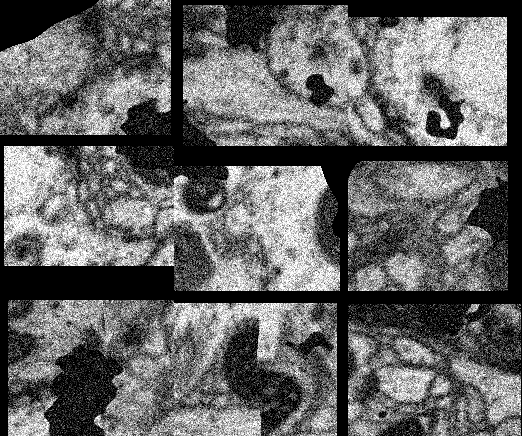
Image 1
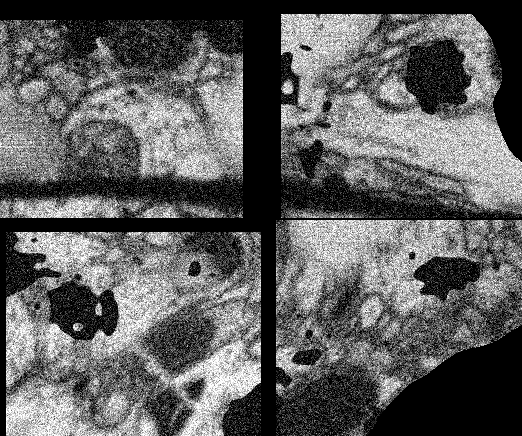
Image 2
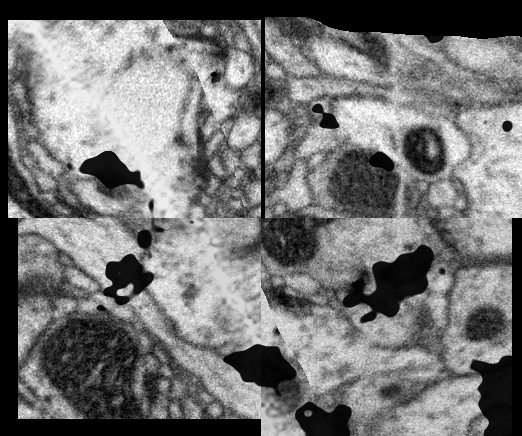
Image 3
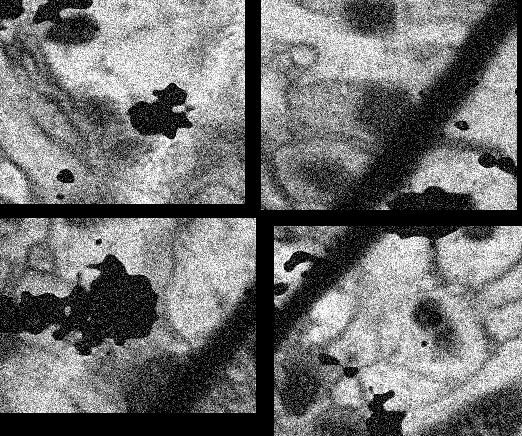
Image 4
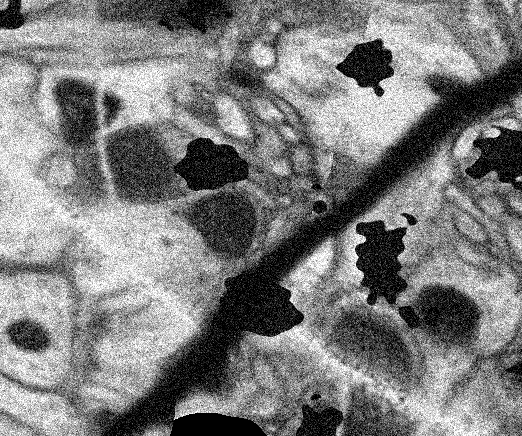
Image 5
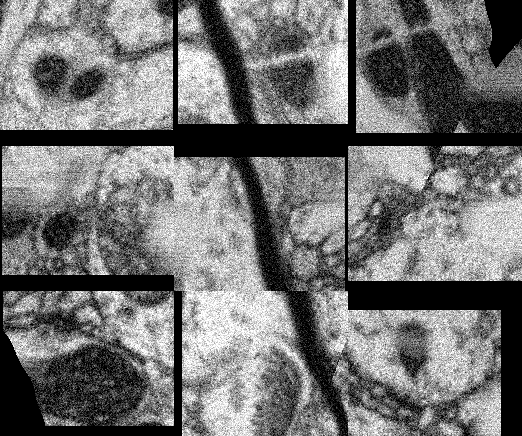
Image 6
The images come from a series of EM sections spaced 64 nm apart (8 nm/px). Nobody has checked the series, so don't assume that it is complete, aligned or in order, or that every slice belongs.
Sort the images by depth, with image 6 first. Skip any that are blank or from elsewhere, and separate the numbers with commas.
6, 4, 2, 5, 3, 1

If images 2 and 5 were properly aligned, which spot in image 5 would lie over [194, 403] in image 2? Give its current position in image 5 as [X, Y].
[102, 91]

